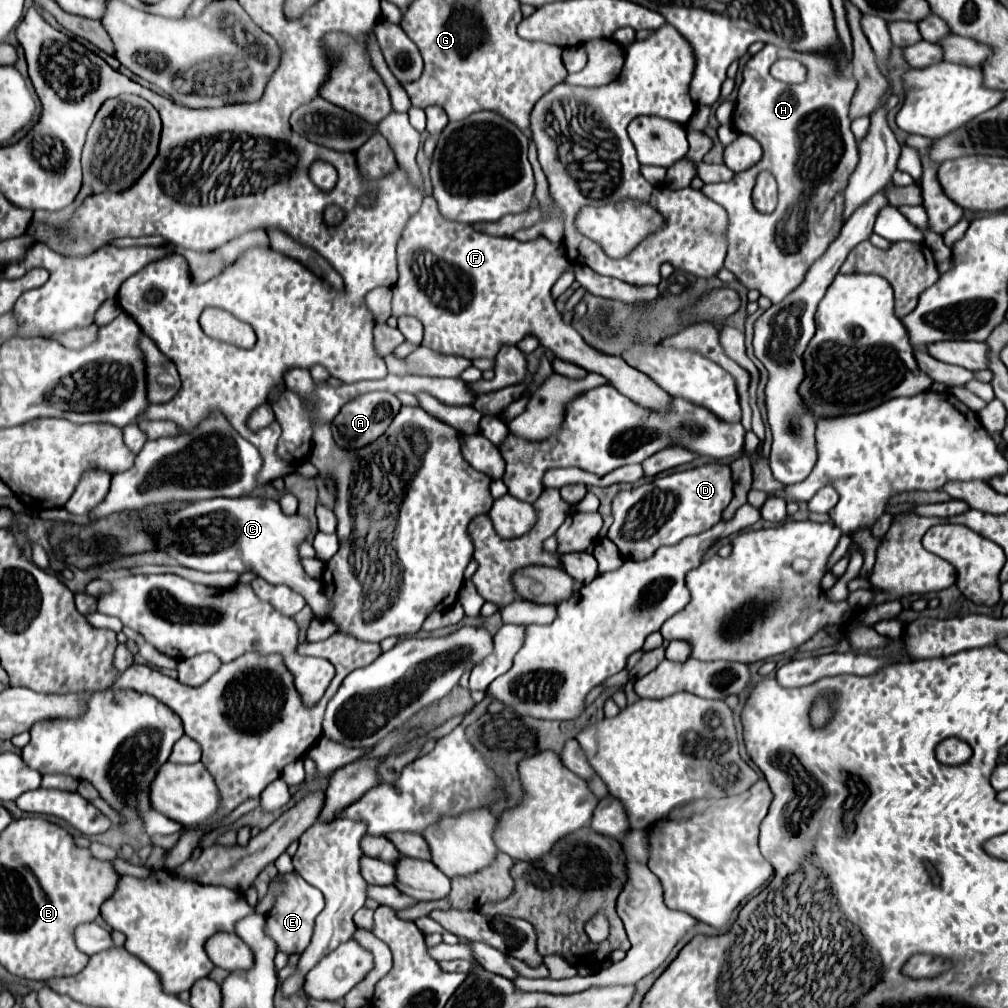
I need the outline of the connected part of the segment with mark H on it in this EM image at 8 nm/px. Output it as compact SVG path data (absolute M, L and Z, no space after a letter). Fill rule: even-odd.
M766 44L756 56L752 56L742 72L744 80L738 88L738 100L736 100L736 112L734 112L734 128L742 134L754 136L762 148L764 156L762 160L734 176L730 182L720 184L704 184L700 190L704 196L720 204L728 212L728 224L726 224L726 240L728 240L728 256L726 256L726 268L738 276L738 280L748 290L758 290L762 296L766 296L772 304L782 302L800 282L804 282L804 276L808 274L812 262L820 258L830 242L834 242L844 226L844 190L848 186L848 178L852 170L856 170L860 152L858 152L858 140L854 138L848 118L850 102L856 92L856 80L846 78L838 68L838 50L826 50L826 52L796 52L788 48L778 48ZM778 58L796 58L808 68L808 78L804 84L798 86L782 86L780 80L770 76L770 66ZM760 172L772 172L778 182L778 208L772 214L760 214L752 206L752 188L756 184L756 176Z

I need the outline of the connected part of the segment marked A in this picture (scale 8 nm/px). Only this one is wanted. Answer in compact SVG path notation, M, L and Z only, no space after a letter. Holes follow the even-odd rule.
M368 392L364 396L354 398L352 402L342 406L340 414L332 422L336 444L344 450L358 450L358 448L372 444L378 436L382 436L388 430L398 408L400 408L400 402L396 400L396 396L388 392ZM378 404L382 404L382 408L378 408Z

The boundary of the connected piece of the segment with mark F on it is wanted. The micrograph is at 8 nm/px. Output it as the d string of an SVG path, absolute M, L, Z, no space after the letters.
M428 196L424 198L422 208L408 220L398 242L398 282L392 288L392 316L416 316L424 324L424 346L440 354L454 354L472 360L494 360L504 344L518 344L524 336L534 334L540 338L542 346L556 354L556 358L572 362L588 372L602 374L612 386L616 386L616 390L646 410L670 414L672 396L664 392L656 382L652 382L652 378L628 366L620 356L610 356L588 346L570 324L564 324L550 296L550 288L568 266L570 262L564 254L562 242L550 242L546 238L520 242L516 238L494 238L484 232L476 232L470 224L444 220L436 208L436 200Z

